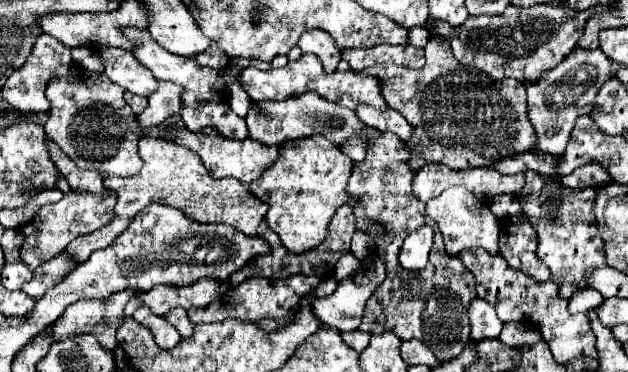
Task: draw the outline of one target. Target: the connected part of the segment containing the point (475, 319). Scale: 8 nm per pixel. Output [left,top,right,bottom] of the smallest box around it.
[468,298,504,342]

